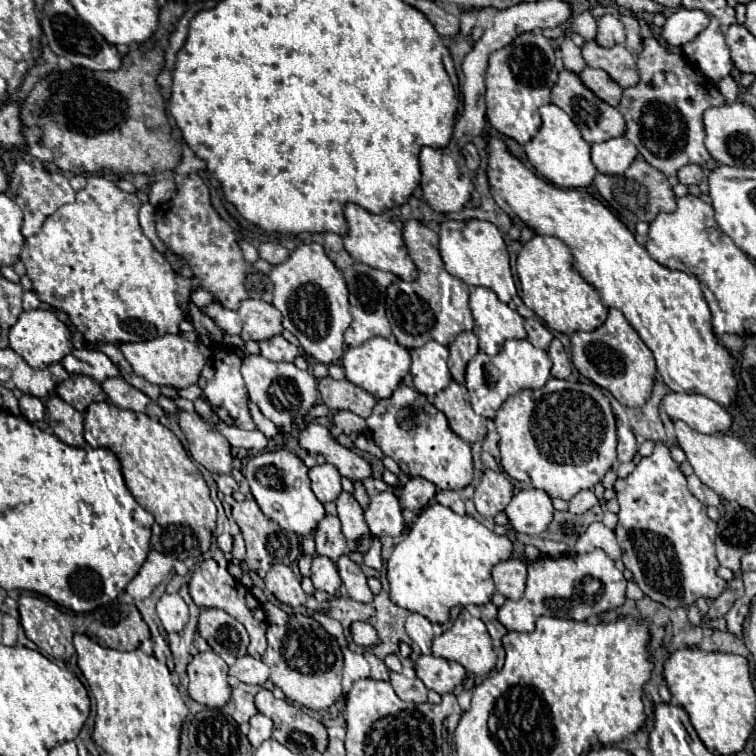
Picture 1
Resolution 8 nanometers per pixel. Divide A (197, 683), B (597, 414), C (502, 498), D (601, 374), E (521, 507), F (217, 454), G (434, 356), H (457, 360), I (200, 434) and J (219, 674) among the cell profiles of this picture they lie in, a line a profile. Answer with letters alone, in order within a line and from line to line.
A J
B
C
D
E
F I
G
H

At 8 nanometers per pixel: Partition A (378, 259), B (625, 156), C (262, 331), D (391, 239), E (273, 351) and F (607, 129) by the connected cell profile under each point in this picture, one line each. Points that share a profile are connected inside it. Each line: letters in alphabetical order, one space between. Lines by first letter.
A D
B
C
E
F

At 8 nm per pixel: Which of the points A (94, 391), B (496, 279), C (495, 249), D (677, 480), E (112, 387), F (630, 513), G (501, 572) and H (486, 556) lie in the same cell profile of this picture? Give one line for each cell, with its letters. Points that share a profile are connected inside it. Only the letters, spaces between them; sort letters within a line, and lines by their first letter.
A
B C
D F
E
G
H

